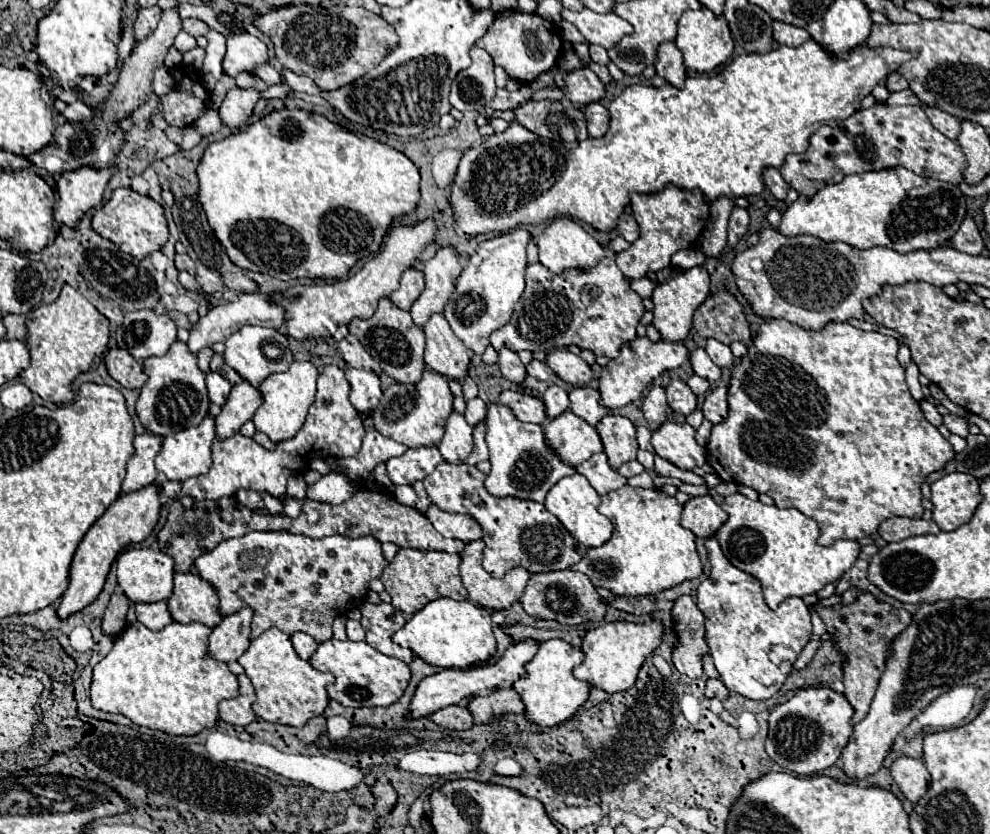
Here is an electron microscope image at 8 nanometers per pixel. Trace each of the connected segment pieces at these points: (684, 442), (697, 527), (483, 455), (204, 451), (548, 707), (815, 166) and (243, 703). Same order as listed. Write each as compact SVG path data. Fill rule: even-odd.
M665 421L651 439L657 455L665 457L679 469L701 467L705 459L705 449L695 443L695 429L687 423Z
M709 495L691 497L691 501L687 501L683 507L681 525L693 531L697 537L703 539L713 537L725 521L727 521L727 513Z
M479 423L475 427L475 449L473 453L463 461L465 465L477 465L479 461L485 461L489 457L489 451L487 451L487 443L485 443L485 423Z
M207 415L201 425L197 427L189 427L189 429L183 429L171 437L165 437L163 441L163 449L159 451L159 455L155 457L155 467L157 471L165 473L167 479L177 479L177 481L185 481L189 477L197 477L205 471L209 471L211 467L211 443L215 441L215 417Z
M549 639L541 643L537 655L525 667L527 677L515 681L513 685L527 707L525 715L529 721L541 727L555 727L571 719L583 707L583 703L589 699L591 683L585 683L573 675L573 667L579 667L583 661L585 653L581 649L573 649L573 645L563 639Z
M881 103L871 109L855 111L837 127L819 127L811 137L809 149L799 155L789 155L779 171L799 195L811 199L821 187L835 185L845 175L879 171L895 165L915 171L917 175L959 185L963 181L965 157L961 155L959 143L941 135L919 105L889 107Z
M239 675L239 695L219 703L219 717L231 725L249 725L255 719L251 709L255 701L255 689L247 675Z

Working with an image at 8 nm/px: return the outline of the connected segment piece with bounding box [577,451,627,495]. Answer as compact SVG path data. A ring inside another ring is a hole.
M603 451L595 453L587 461L583 461L577 467L577 473L585 475L589 479L589 483L591 483L591 487L599 495L607 495L609 491L615 491L615 489L619 489L619 487L623 487L627 483L627 479L623 475L619 475L613 467L609 467Z

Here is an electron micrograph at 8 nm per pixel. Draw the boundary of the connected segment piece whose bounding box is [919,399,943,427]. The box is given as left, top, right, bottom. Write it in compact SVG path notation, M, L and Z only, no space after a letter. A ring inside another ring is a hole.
M925 399L919 403L921 405L921 409L923 409L923 415L925 415L925 419L931 423L931 425L935 425L935 427L941 427L941 423L943 423L943 419L941 419L941 415L937 413L937 409L935 409L935 405L931 405L931 403L927 403Z

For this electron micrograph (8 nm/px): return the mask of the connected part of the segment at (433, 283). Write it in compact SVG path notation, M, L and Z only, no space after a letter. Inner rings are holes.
M439 247L437 253L425 261L425 289L411 307L415 325L425 325L429 315L443 313L449 295L455 289L455 281L461 275L461 259L455 247Z

